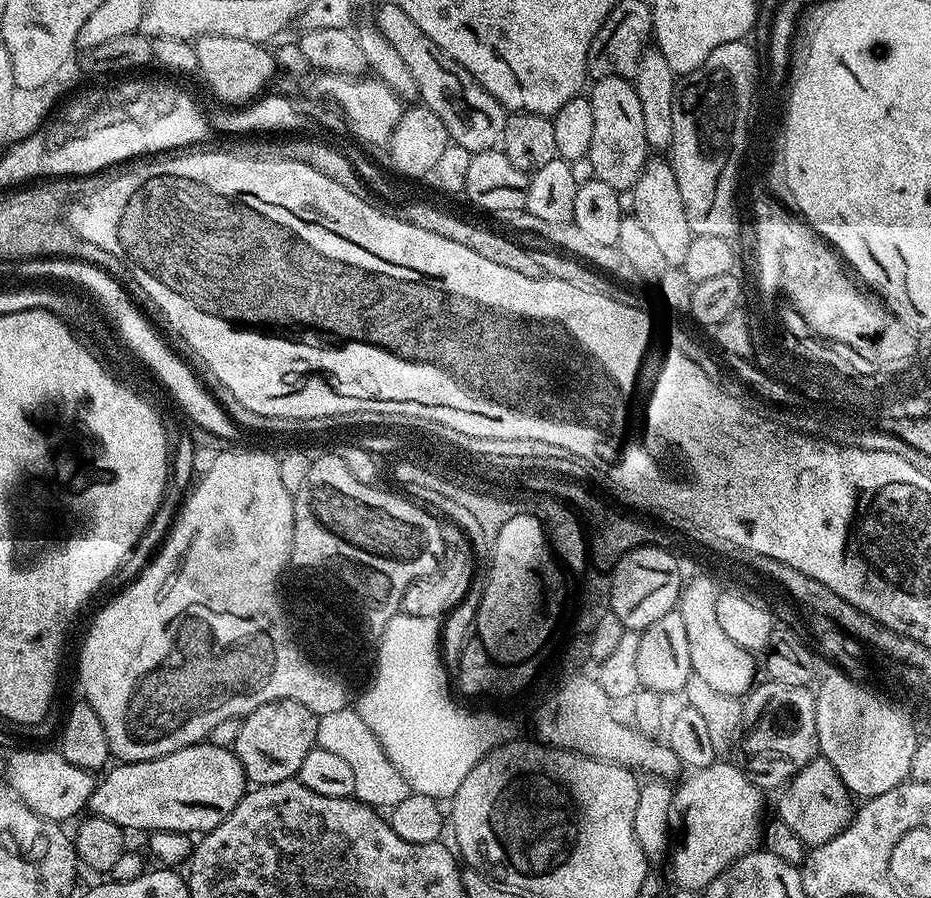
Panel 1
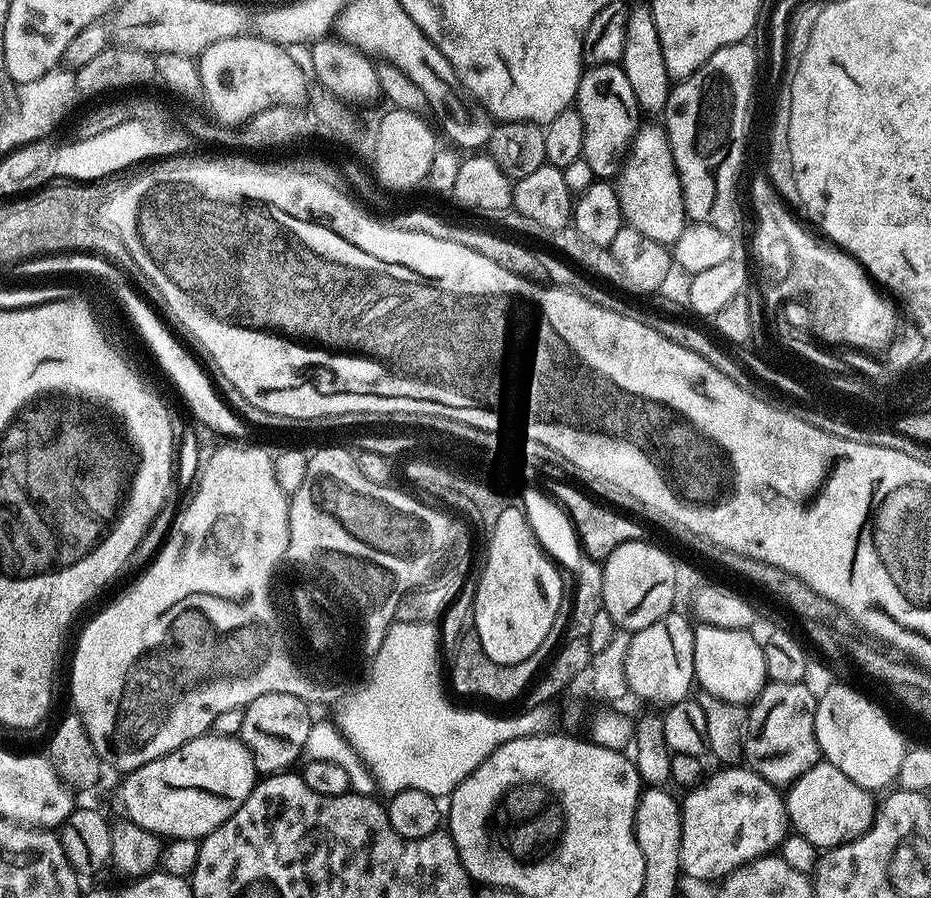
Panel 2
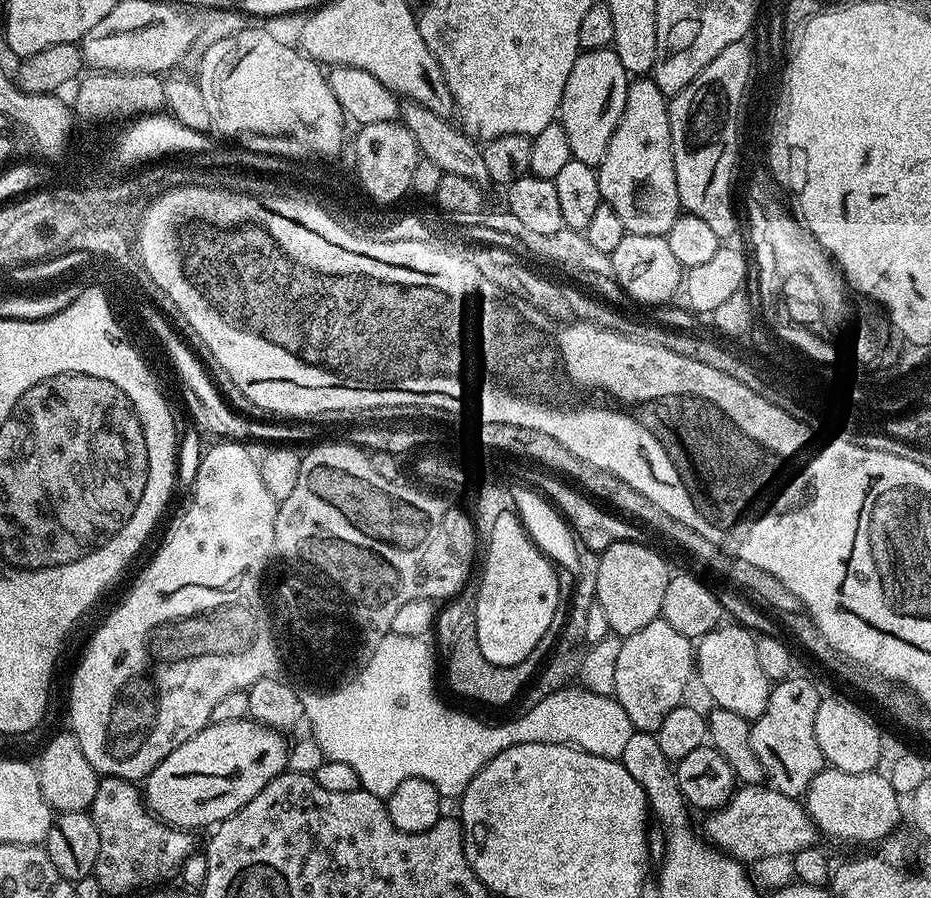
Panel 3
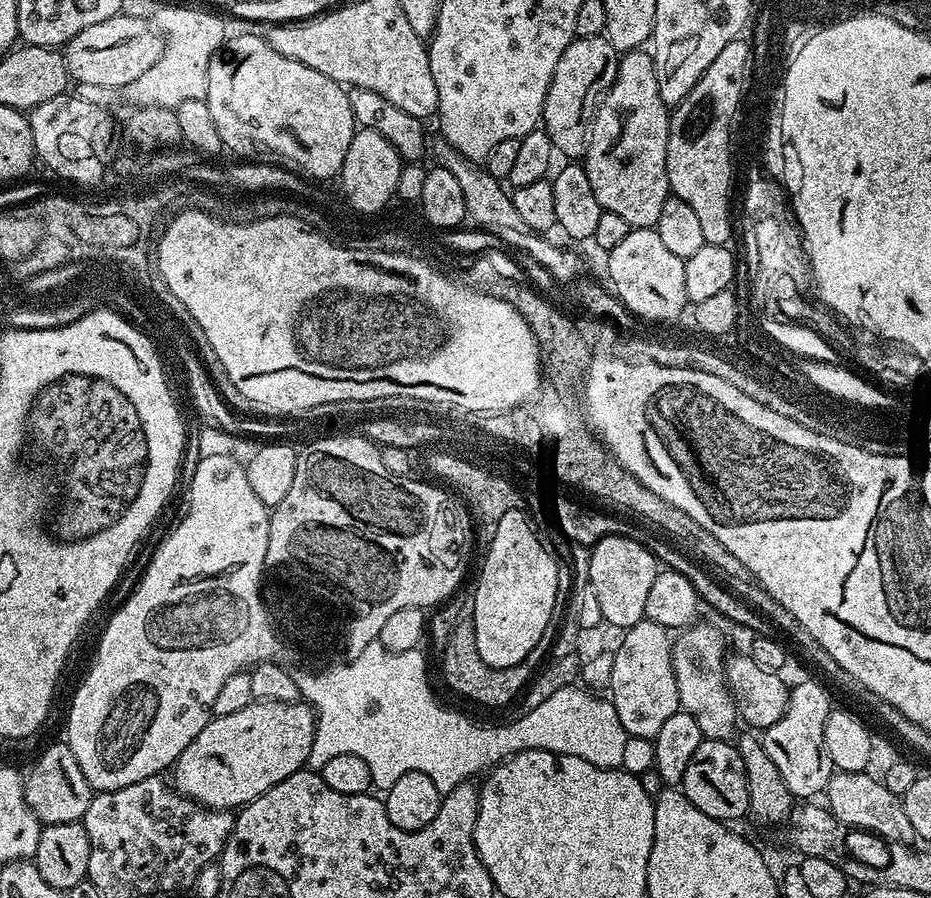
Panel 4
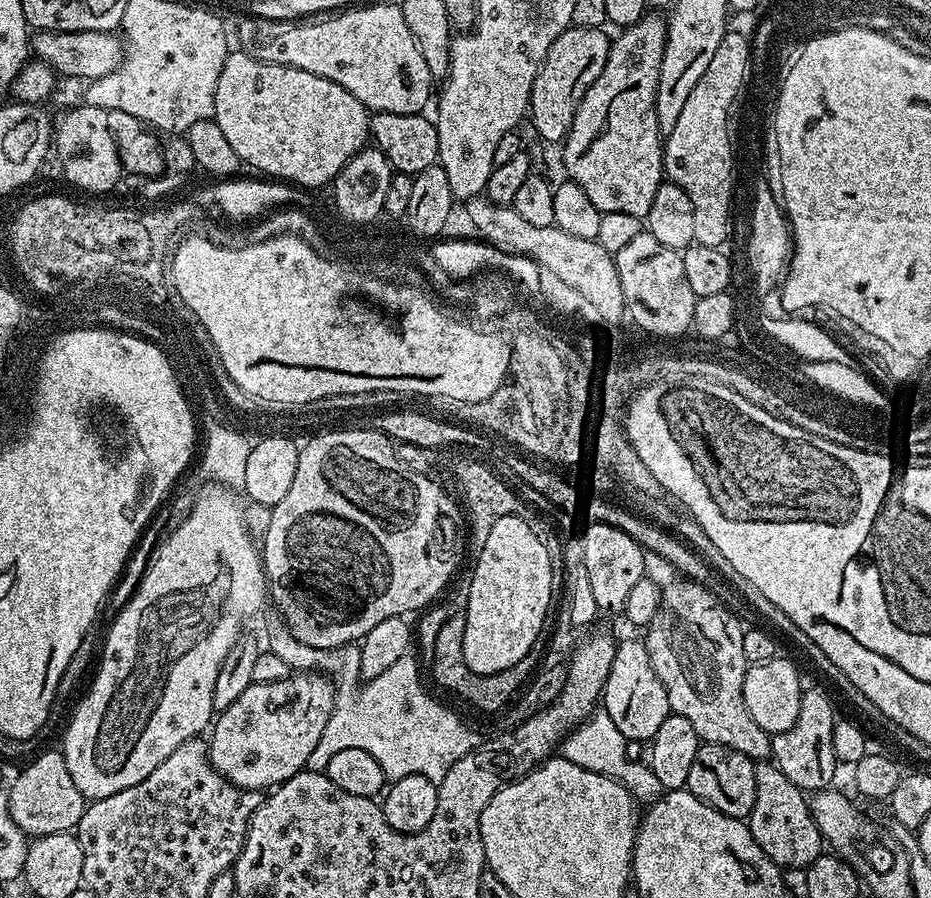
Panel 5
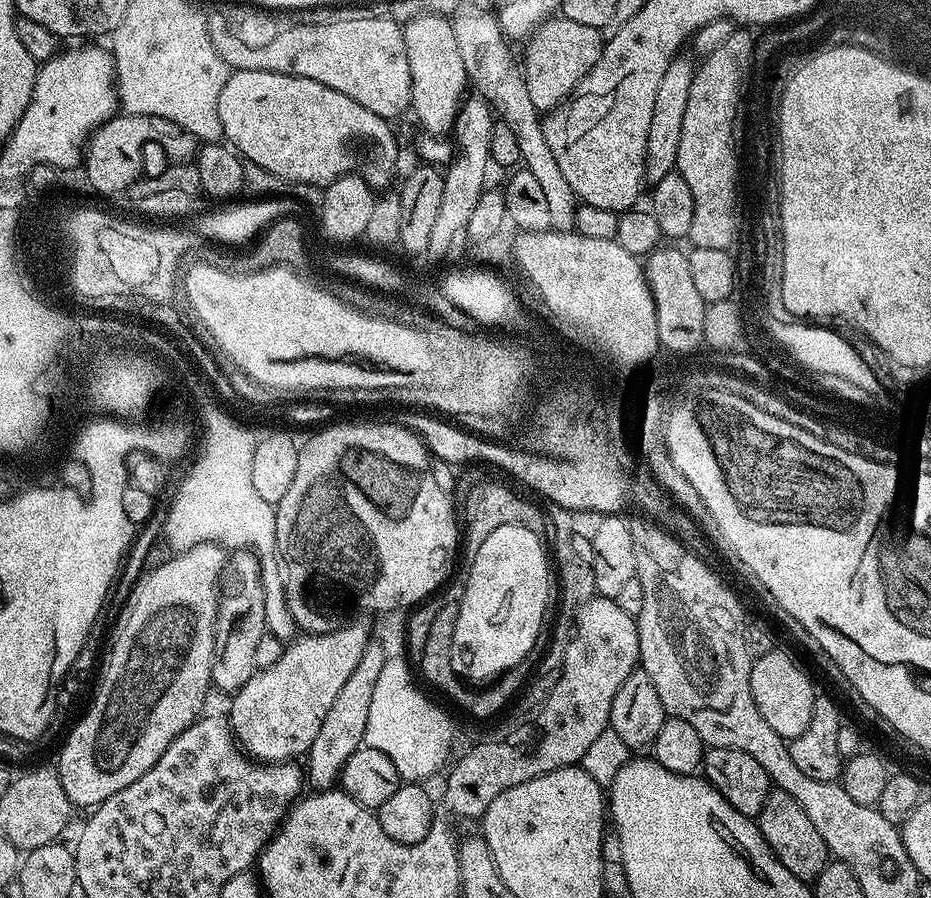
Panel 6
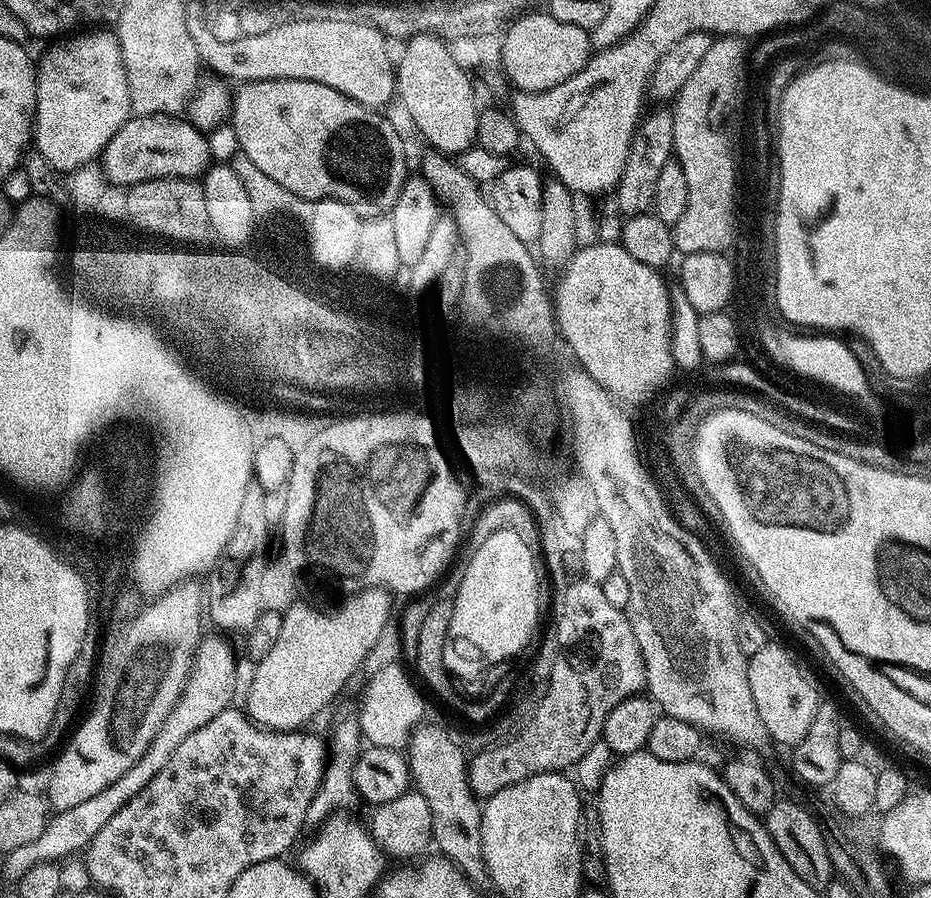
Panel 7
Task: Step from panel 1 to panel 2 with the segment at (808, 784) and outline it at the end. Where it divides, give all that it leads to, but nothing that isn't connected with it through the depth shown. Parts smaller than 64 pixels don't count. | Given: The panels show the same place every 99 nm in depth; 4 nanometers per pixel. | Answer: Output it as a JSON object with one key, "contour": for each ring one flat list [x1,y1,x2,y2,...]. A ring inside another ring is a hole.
{"contour":[[821,760,787,789,785,804,789,825,818,850,837,848,856,840,871,828,878,807,873,796,869,789,850,781,832,763]]}

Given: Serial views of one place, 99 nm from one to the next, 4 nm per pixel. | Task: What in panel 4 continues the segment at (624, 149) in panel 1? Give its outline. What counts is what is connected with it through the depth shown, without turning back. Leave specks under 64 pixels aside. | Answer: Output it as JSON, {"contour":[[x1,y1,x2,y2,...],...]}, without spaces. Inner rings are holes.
{"contour":[[577,36,562,50,562,58,558,58,558,66,554,66,554,74,550,78,550,86,546,90,546,102,542,127,552,142,553,149,560,152,569,161,576,162,588,151,589,133,580,123,584,120,584,107,588,104,588,95,597,84,600,90,607,90,618,74,621,53,608,41,607,36]]}

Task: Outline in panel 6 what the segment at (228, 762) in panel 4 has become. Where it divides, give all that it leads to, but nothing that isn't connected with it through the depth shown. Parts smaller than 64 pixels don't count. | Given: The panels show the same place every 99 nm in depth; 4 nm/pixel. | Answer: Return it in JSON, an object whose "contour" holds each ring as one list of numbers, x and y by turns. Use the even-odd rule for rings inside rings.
{"contour":[[348,622,332,632,317,636,300,634,285,647,282,658,274,666,259,669,231,697,230,723,232,735,247,755,265,764,295,761,307,753,318,735,318,729,330,711,338,690,346,686,358,658,370,642,370,628]]}

